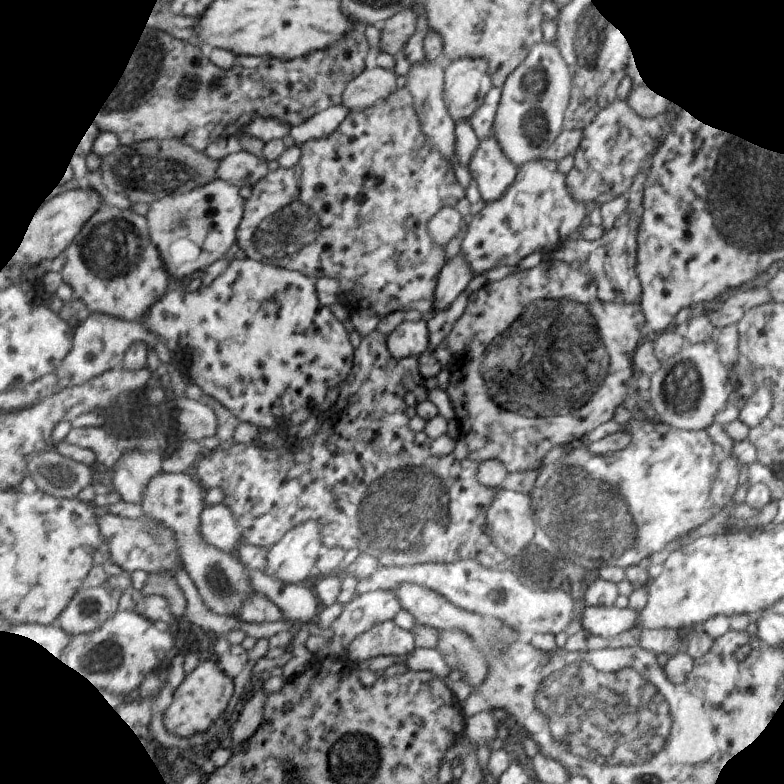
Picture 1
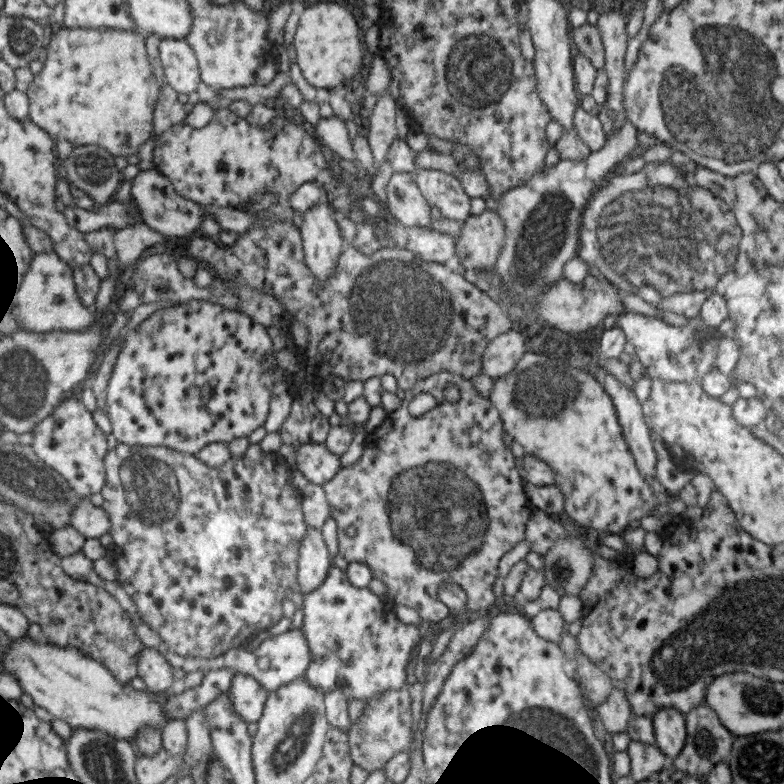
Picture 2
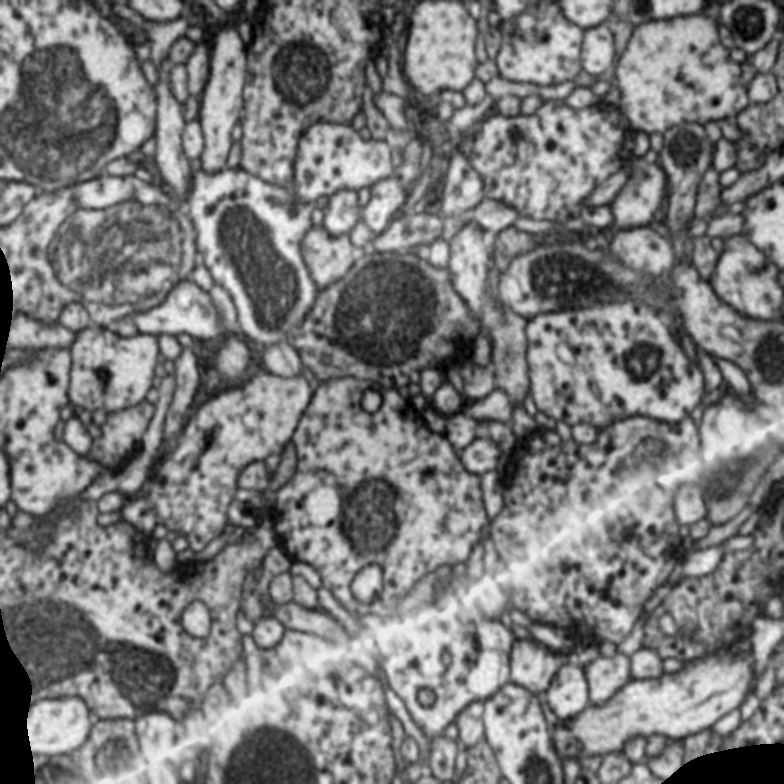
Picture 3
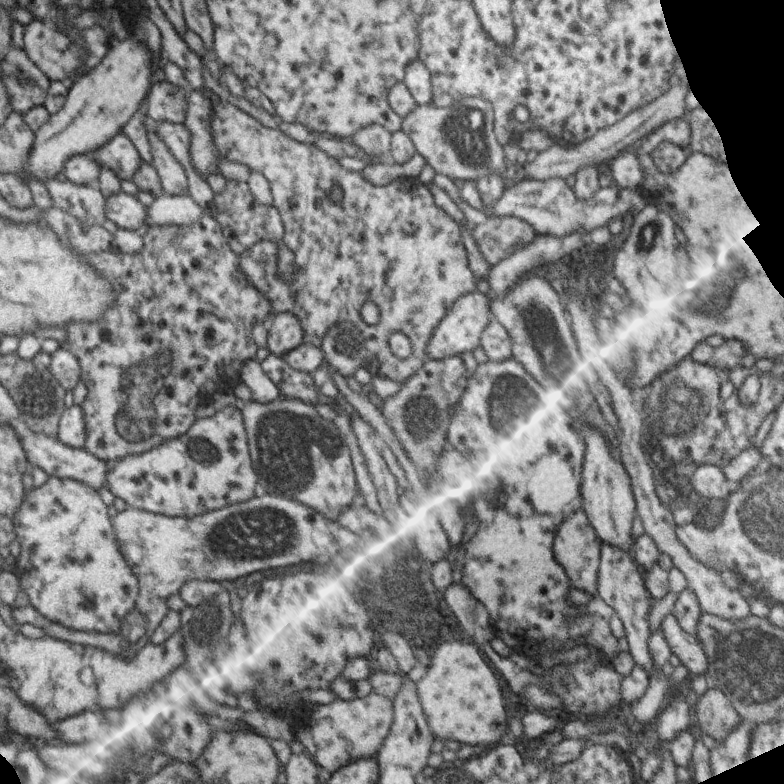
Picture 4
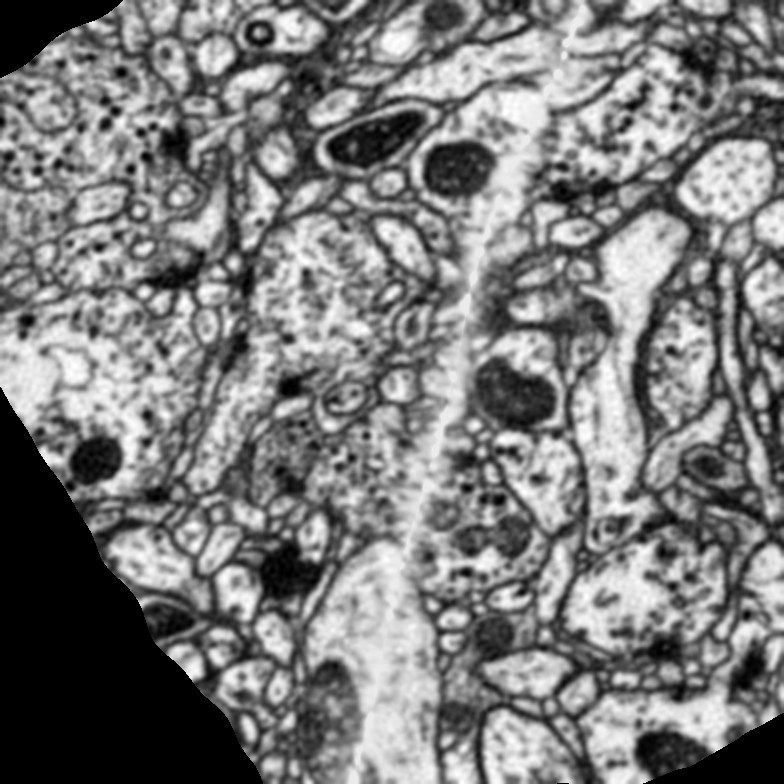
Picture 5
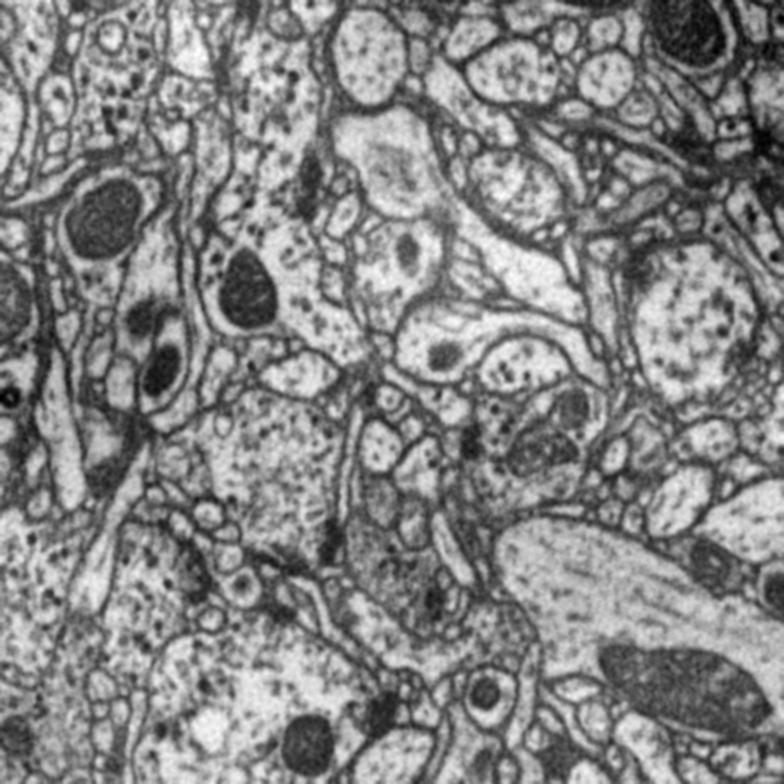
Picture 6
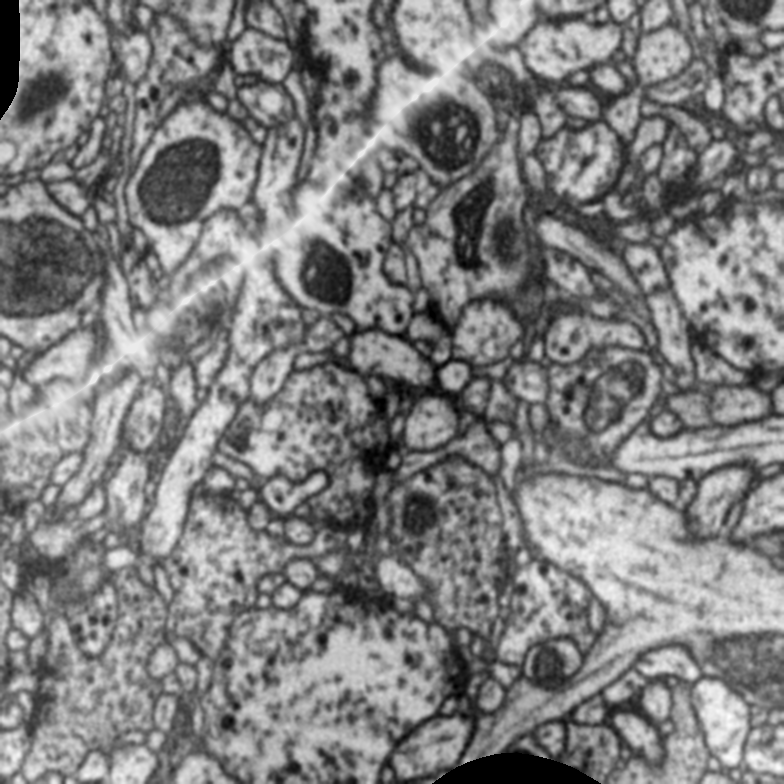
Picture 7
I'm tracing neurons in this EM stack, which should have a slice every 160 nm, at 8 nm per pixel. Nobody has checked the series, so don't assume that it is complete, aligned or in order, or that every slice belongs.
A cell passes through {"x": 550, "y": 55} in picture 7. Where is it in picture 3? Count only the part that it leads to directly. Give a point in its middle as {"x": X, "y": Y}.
{"x": 540, "y": 47}

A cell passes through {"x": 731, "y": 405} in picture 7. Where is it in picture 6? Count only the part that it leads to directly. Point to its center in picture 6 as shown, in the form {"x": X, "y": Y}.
{"x": 712, "y": 440}

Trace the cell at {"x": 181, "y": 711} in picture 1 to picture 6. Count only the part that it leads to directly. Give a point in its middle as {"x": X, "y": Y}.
{"x": 370, "y": 56}

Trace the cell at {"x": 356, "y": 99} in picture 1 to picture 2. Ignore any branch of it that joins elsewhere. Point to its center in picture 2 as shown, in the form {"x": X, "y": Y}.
{"x": 155, "y": 668}

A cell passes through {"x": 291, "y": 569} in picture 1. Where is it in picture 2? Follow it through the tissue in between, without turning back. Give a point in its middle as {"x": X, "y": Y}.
{"x": 322, "y": 244}

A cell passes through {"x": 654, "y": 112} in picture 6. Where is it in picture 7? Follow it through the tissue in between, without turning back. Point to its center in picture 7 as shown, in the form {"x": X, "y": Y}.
{"x": 692, "y": 83}

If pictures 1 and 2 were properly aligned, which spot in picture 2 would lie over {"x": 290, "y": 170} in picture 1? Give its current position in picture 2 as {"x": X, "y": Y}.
{"x": 119, "y": 544}

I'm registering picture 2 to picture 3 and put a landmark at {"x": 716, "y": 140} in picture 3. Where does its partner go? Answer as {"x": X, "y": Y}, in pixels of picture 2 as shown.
{"x": 69, "y": 163}

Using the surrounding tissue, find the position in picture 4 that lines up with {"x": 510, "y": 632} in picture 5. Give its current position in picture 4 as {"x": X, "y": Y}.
{"x": 51, "y": 417}

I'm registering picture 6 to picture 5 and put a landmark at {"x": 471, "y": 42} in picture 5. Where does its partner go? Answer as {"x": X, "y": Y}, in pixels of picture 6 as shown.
{"x": 139, "y": 211}

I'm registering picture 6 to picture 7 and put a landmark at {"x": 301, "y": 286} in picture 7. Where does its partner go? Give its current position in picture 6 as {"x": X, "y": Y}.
{"x": 238, "y": 312}

